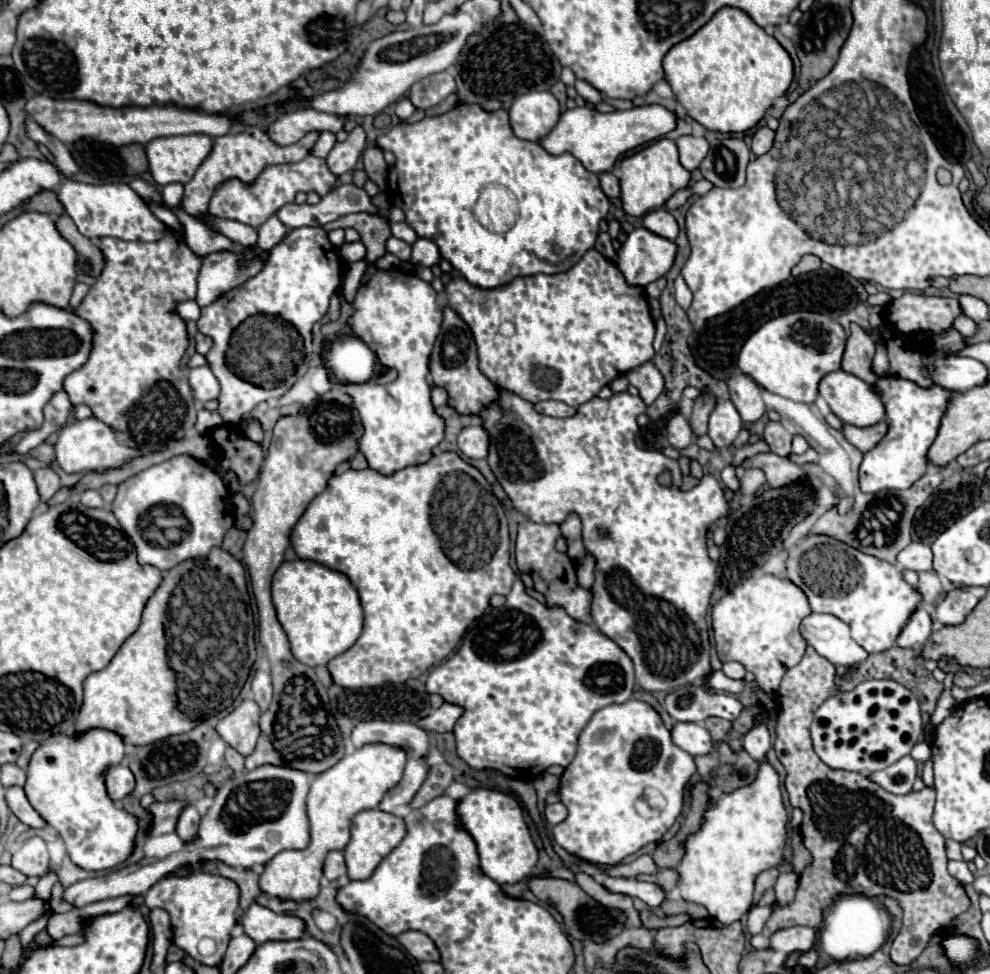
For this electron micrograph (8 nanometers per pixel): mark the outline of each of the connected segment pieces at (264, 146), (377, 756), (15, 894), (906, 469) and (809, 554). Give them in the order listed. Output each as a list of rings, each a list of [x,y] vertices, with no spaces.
[[[246,126],[242,132],[234,132],[228,136],[220,136],[214,138],[214,148],[208,154],[208,158],[200,164],[200,168],[196,170],[196,174],[192,176],[192,180],[184,186],[184,200],[182,200],[182,208],[188,210],[192,216],[200,218],[200,214],[208,212],[208,202],[214,194],[214,190],[230,178],[240,178],[242,182],[254,182],[254,178],[268,166],[268,164],[286,164],[286,162],[298,162],[302,156],[308,156],[312,146],[318,140],[318,132],[308,132],[302,140],[298,140],[296,144],[290,146],[278,146],[270,140],[266,130],[260,128],[252,128]]]
[[[364,744],[356,752],[344,756],[326,772],[314,776],[308,792],[308,818],[312,820],[310,844],[306,850],[284,850],[264,866],[260,888],[266,894],[290,900],[314,898],[320,890],[322,864],[328,852],[344,850],[350,840],[352,818],[362,810],[378,808],[382,796],[400,782],[406,752],[390,744]]]
[[[16,886],[16,888],[10,890],[8,900],[12,900],[12,902],[22,902],[22,900],[32,898],[32,894],[34,894],[34,888],[32,888],[32,886]]]
[[[882,376],[874,390],[882,396],[886,406],[886,418],[890,420],[890,430],[884,440],[864,454],[860,466],[860,488],[866,494],[876,494],[880,490],[904,490],[910,488],[928,468],[928,448],[932,446],[948,400],[956,396],[940,386],[932,386],[928,390],[918,388],[914,382],[896,378],[896,376]]]
[[[830,536],[800,540],[790,550],[786,566],[788,578],[808,596],[812,612],[834,614],[846,622],[852,630],[852,638],[870,654],[892,648],[912,612],[922,604],[918,588],[906,584],[894,564],[868,556]]]

